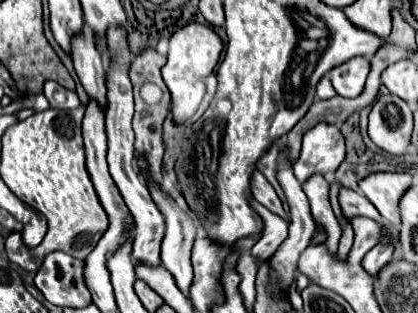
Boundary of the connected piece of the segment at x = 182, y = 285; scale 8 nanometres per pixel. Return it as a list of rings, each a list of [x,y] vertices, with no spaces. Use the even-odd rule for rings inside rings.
[[[139,155],[139,157],[135,159],[135,169],[137,169],[137,173],[143,177],[143,181],[145,181],[147,189],[149,189],[153,201],[155,201],[155,205],[161,209],[161,213],[163,213],[163,217],[165,217],[167,229],[165,229],[165,237],[163,237],[163,243],[161,243],[161,263],[163,263],[163,267],[175,277],[177,287],[185,293],[185,289],[189,289],[189,281],[193,279],[193,269],[191,269],[191,261],[189,261],[189,253],[191,253],[193,239],[195,239],[195,225],[193,225],[193,219],[191,219],[189,213],[185,213],[185,209],[181,209],[181,207],[175,203],[175,199],[173,199],[165,189],[161,189],[161,185],[157,185],[157,183],[153,181],[153,177],[149,175],[149,163],[147,163],[147,157],[145,157],[145,155]]]

